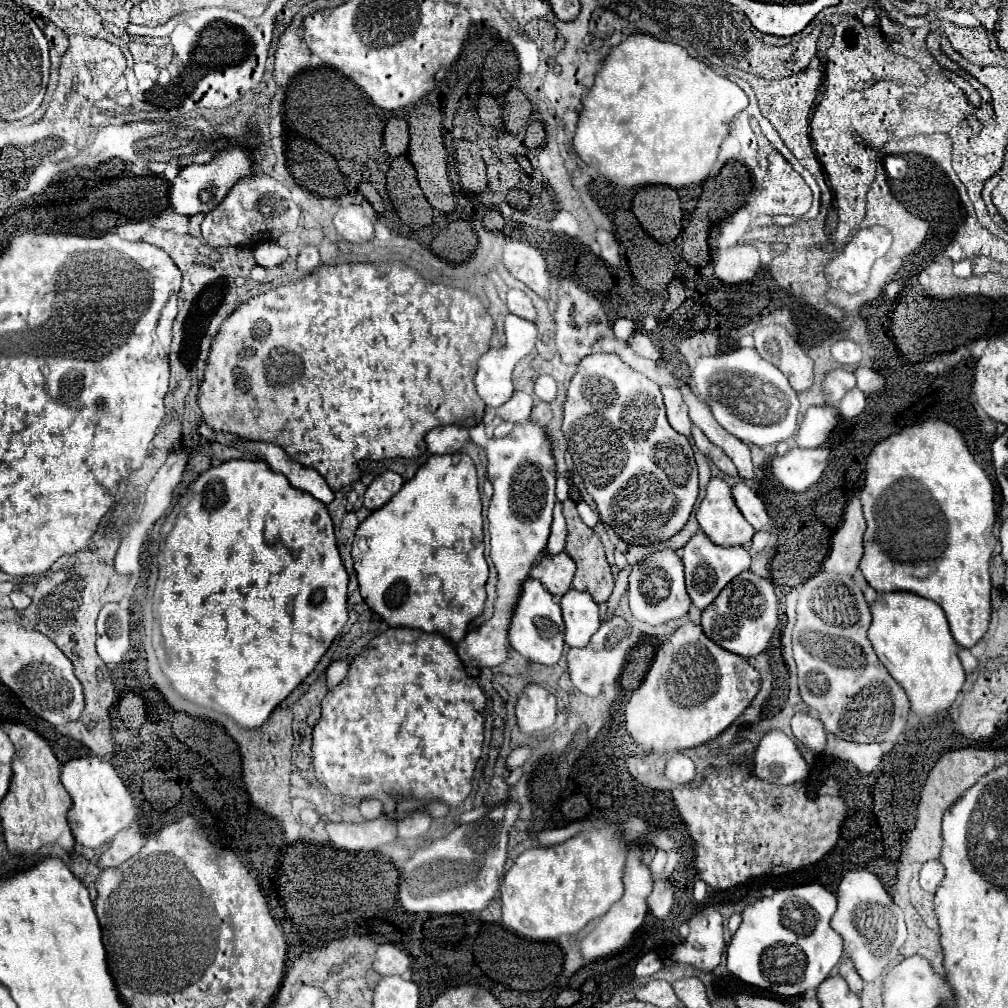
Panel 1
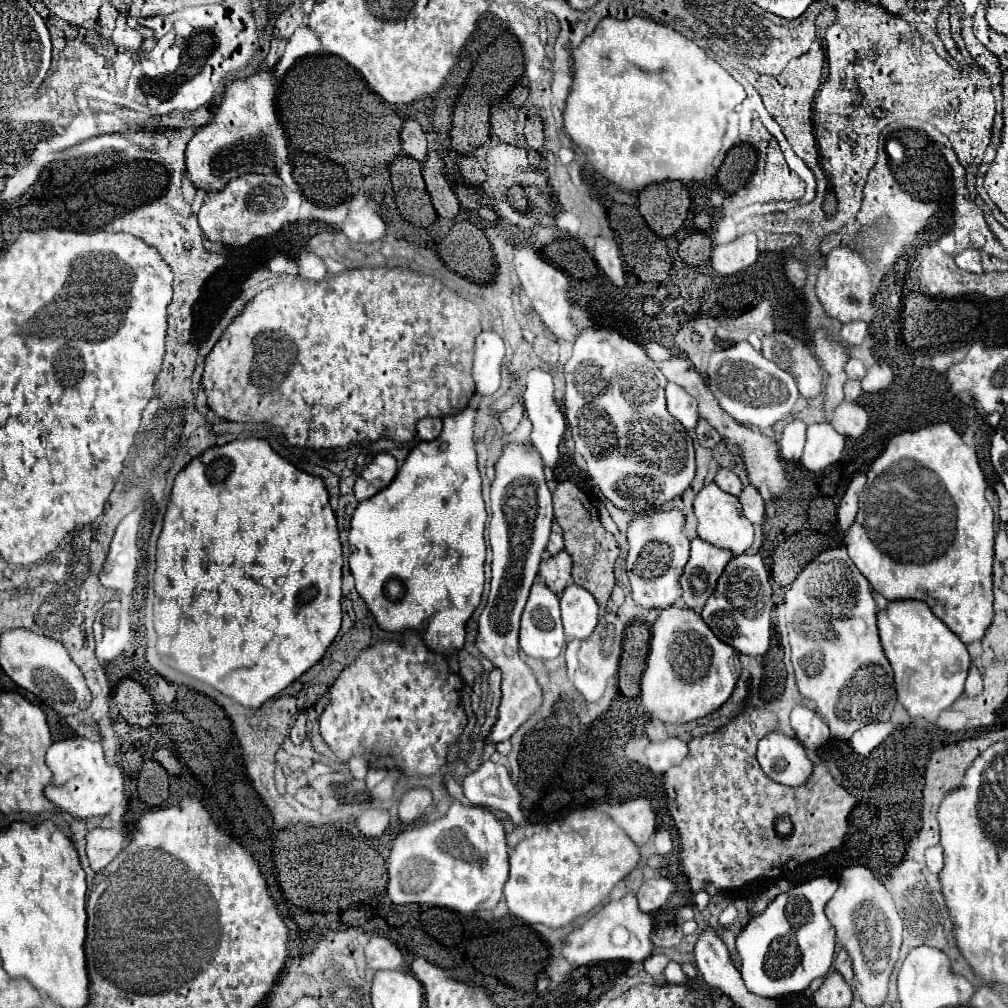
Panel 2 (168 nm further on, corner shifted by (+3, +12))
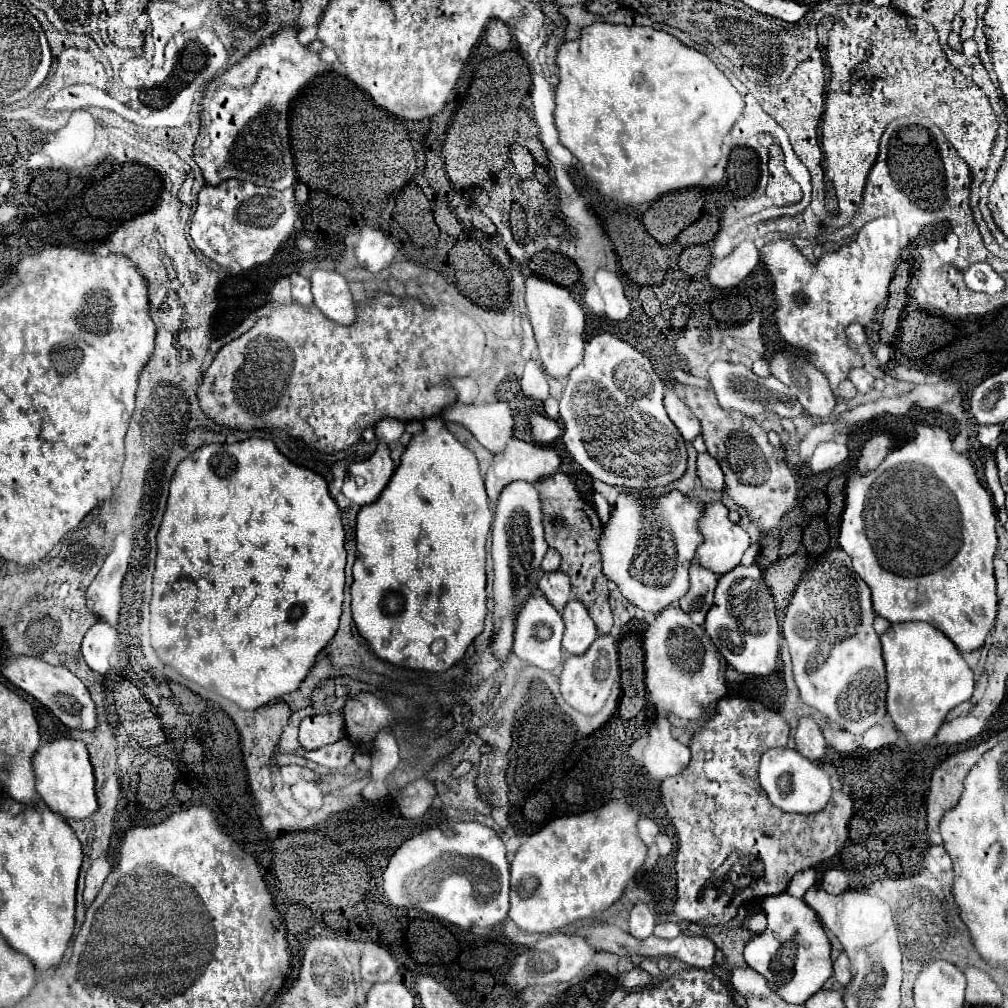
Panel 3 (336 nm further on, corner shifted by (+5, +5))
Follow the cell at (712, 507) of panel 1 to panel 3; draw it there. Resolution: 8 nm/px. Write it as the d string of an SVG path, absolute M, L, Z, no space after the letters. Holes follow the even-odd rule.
M723 501L705 503L703 515L699 519L699 531L703 535L703 543L697 547L697 561L699 565L715 571L717 575L725 575L727 571L735 569L749 547L749 535L729 519L729 509Z

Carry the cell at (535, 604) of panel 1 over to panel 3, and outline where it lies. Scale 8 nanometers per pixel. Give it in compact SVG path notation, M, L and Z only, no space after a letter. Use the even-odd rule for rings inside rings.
M531 595L529 601L523 605L523 609L517 615L515 621L515 643L513 643L513 653L527 661L529 665L535 665L539 669L551 671L555 669L561 659L561 639L563 639L563 619L561 613L551 607L551 603L543 595Z

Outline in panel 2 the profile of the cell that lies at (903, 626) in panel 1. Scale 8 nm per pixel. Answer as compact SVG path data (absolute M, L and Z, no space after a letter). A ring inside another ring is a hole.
M919 600L889 604L877 614L877 626L885 656L895 672L899 704L903 704L911 718L935 722L937 716L963 694L963 684L971 664L965 644L961 644L961 640L957 640L957 636L953 636L953 632L929 612L929 606Z

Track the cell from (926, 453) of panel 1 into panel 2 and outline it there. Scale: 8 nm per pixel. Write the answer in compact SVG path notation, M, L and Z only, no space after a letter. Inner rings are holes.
M943 422L943 424L925 426L925 428L919 428L919 430L901 432L897 436L893 436L889 440L887 448L873 460L873 464L867 472L867 484L865 484L865 490L861 494L861 504L859 504L857 518L851 524L849 534L847 534L849 558L859 568L859 572L871 582L875 592L885 596L889 602L895 602L895 600L923 600L923 602L927 602L929 608L933 610L933 614L943 624L947 624L961 638L963 644L981 640L985 636L985 630L989 628L989 624L993 620L993 570L991 568L993 568L993 540L995 540L993 518L995 516L993 516L993 508L989 506L989 502L985 498L985 490L987 490L987 482L985 482L985 476L979 468L975 448L965 446L961 436L953 430L951 424Z

